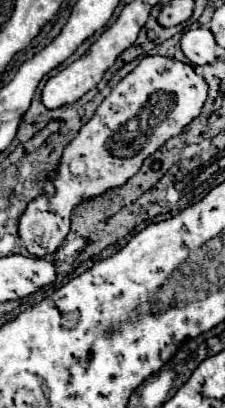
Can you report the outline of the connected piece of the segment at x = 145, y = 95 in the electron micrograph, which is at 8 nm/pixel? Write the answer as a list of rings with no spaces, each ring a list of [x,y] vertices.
[[[145,56],[139,66],[111,90],[95,116],[65,148],[61,164],[53,172],[57,194],[53,198],[39,196],[29,202],[19,220],[19,236],[25,242],[25,248],[37,258],[53,254],[69,232],[69,218],[79,200],[123,186],[135,172],[139,172],[149,154],[161,148],[169,138],[177,136],[201,114],[203,102],[207,100],[207,88],[207,82],[195,74],[191,64],[163,56]]]

